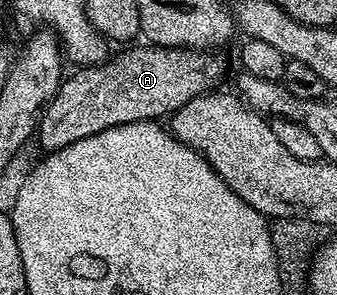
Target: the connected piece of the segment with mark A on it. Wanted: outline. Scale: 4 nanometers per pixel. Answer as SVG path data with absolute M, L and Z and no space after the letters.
M144 46L133 48L122 56L114 55L96 66L81 66L74 76L66 75L62 79L59 90L53 95L53 101L45 108L41 121L37 124L36 143L45 147L46 153L57 152L60 148L71 146L83 138L91 138L91 134L99 134L103 130L111 130L115 126L123 126L140 120L156 121L157 116L172 117L191 98L203 96L214 91L217 84L225 76L225 64L218 53L213 50L198 50L196 48L159 48Z

